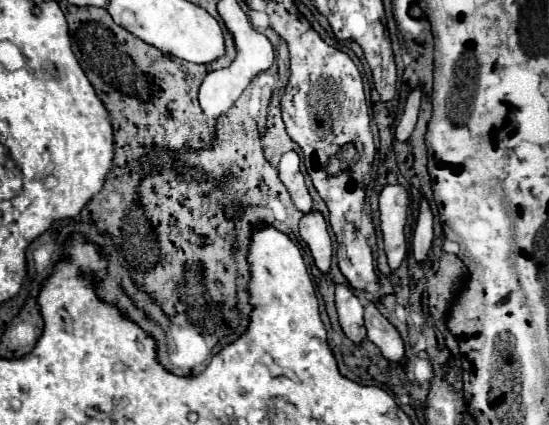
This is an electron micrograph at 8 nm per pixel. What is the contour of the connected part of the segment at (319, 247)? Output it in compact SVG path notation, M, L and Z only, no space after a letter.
M311 211L307 215L303 215L303 219L299 221L299 235L301 239L309 245L315 265L327 273L329 265L331 265L331 239L327 233L327 223L323 219L321 213Z

